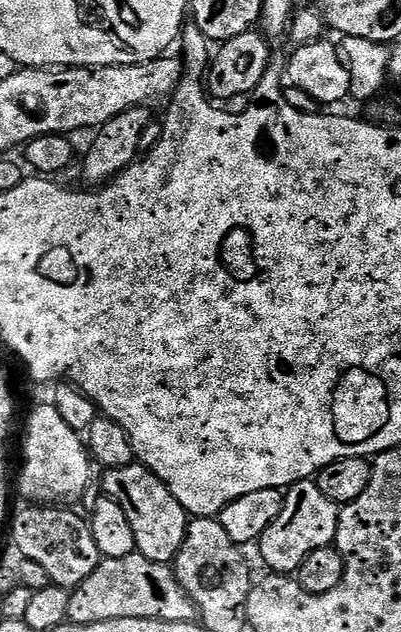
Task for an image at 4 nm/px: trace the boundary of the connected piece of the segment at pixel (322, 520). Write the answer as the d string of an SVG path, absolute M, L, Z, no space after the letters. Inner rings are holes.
M315 479L303 480L292 485L284 492L282 514L266 526L266 530L258 541L260 556L264 559L265 569L276 574L299 573L302 562L314 554L314 550L329 547L335 541L340 508L322 490L318 490Z

